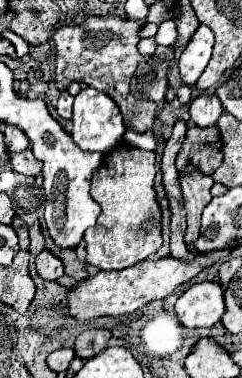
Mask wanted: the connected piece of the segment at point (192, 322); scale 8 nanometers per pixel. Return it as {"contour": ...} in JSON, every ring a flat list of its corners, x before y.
{"contour":[[216,281,196,283,176,301,178,321,188,329,214,327,224,313,224,291]]}

